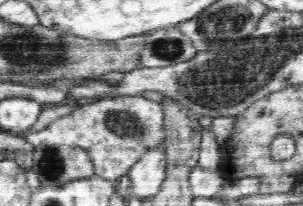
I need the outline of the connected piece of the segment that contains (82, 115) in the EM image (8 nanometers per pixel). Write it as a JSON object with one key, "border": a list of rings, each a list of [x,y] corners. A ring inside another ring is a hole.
{"border":[[[120,95],[107,98],[97,99],[91,105],[86,101],[79,106],[75,113],[70,113],[67,117],[61,117],[53,120],[45,129],[41,131],[32,131],[26,133],[25,140],[34,146],[69,146],[85,150],[91,162],[93,162],[94,174],[99,178],[109,181],[119,179],[144,157],[149,149],[159,147],[160,143],[165,139],[164,117],[161,113],[159,102],[143,99],[139,95]]]}

